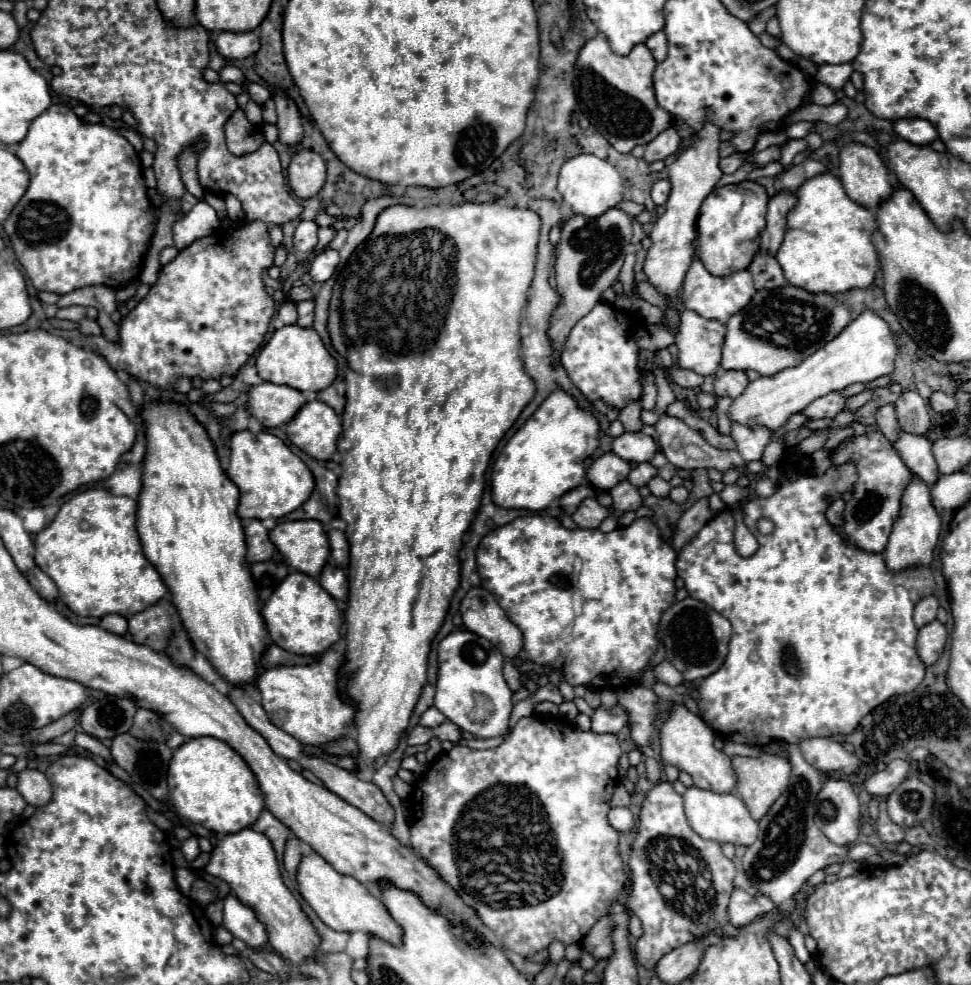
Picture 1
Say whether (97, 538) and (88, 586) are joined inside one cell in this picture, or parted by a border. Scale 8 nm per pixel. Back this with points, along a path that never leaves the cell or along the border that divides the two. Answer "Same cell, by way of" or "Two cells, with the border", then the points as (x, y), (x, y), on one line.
Same cell, by way of (85, 556), (80, 571)

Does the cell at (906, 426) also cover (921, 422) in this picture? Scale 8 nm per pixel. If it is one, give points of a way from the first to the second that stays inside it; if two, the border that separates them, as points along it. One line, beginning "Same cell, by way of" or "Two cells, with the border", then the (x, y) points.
Same cell, by way of (913, 425)

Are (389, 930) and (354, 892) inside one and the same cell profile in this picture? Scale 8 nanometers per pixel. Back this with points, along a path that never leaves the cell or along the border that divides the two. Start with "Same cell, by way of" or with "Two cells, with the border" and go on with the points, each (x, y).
Same cell, by way of (370, 913)

